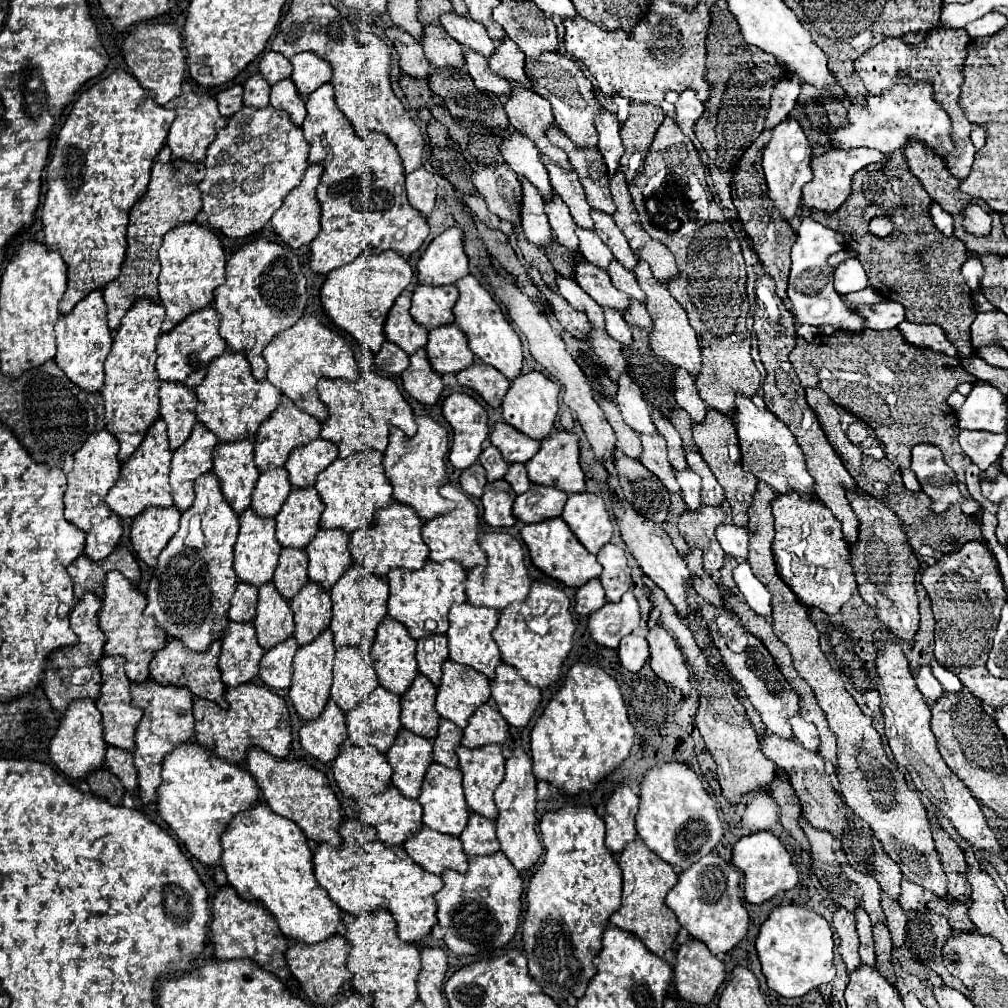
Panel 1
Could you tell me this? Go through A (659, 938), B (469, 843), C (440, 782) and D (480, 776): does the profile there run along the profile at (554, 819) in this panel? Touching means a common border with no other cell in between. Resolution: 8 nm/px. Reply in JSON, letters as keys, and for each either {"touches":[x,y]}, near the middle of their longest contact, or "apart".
{"A":{"touches":[622,890]},"B":"apart","C":"apart","D":"apart"}

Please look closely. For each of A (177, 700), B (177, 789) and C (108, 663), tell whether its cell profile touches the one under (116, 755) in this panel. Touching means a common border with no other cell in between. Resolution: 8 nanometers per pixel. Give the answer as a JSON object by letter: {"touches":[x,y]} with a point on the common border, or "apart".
{"A":{"touches":[136,769]},"B":"apart","C":{"touches":[120,748]}}

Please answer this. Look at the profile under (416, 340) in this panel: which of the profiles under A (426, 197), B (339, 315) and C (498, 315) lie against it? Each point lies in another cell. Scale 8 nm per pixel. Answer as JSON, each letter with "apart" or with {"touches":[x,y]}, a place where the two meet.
{"A":"apart","B":{"touches":[387,315]},"C":"apart"}

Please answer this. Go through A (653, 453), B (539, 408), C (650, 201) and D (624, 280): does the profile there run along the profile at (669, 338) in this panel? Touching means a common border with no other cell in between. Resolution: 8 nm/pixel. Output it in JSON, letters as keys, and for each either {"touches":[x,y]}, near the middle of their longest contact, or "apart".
{"A":"apart","B":"apart","C":{"touches":[689,324]},"D":{"touches":[640,287]}}

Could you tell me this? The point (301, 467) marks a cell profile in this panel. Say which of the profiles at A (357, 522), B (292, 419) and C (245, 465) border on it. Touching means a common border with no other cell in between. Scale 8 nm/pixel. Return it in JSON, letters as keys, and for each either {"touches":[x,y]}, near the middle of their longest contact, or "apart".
{"A":{"touches":[322,470]},"B":{"touches":[297,447]},"C":"apart"}

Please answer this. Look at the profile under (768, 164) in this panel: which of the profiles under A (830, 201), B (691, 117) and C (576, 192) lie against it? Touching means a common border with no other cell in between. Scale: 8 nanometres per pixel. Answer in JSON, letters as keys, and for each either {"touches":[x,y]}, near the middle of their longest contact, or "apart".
{"A":{"touches":[806,182]},"B":"apart","C":"apart"}

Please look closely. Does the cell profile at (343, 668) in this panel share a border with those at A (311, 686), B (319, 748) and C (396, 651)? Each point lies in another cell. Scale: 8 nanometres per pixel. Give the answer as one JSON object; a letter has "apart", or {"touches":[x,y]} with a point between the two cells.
{"A":{"touches":[332,674]},"B":{"touches":[338,706]},"C":{"touches":[375,672]}}

